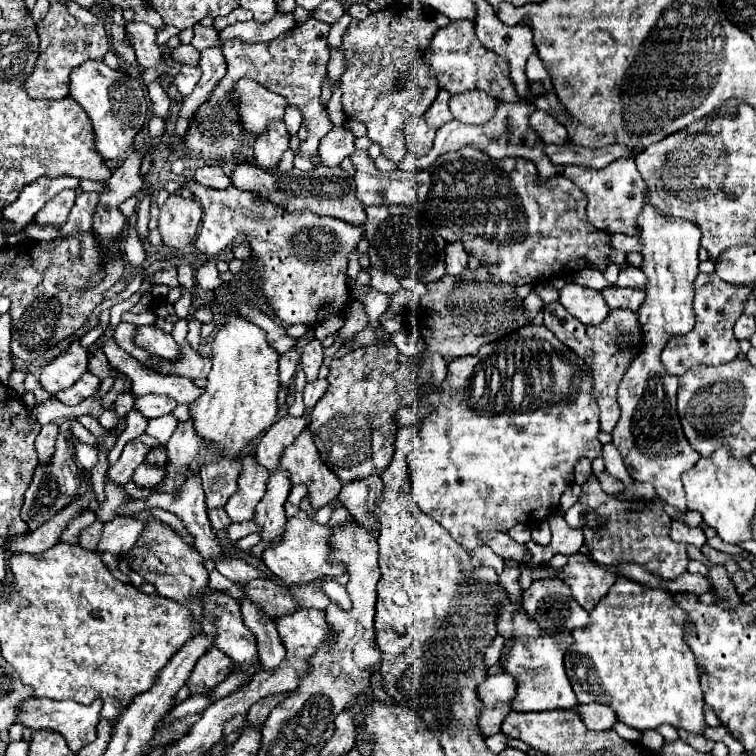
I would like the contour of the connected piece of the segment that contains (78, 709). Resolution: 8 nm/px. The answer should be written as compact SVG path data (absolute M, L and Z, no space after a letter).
M32 698L22 704L22 712L18 716L18 722L24 726L30 726L34 730L38 728L58 728L58 732L66 738L70 750L76 754L80 748L90 744L96 738L96 726L100 722L100 700L94 700L88 706L76 704L74 700L48 700L48 698Z

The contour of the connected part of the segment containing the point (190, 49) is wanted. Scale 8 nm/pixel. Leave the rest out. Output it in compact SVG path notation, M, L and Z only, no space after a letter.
M178 46L172 50L172 58L178 60L180 64L190 64L190 66L198 66L198 58L200 52L194 46Z

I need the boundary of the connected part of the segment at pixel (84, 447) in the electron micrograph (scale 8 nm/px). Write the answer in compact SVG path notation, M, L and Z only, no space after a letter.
M76 442L76 462L82 468L92 470L98 464L98 452L96 452L96 448L94 446L88 446L88 444Z

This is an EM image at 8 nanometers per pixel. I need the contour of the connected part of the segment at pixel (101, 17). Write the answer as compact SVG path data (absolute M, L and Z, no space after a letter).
M54 2L50 4L50 10L46 18L38 24L38 36L40 36L40 54L36 60L36 68L30 74L28 80L24 80L24 90L34 100L60 100L66 98L70 92L70 72L72 68L80 66L82 62L90 60L102 60L104 54L110 50L110 36L106 32L106 8L98 10L98 22L96 24L80 24L64 4Z

